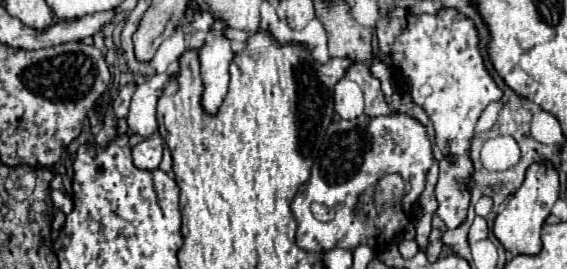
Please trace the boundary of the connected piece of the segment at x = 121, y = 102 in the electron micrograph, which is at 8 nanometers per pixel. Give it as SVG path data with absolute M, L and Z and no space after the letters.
M128 83L120 89L118 93L118 119L122 119L122 113L128 113L128 107L130 107L130 99L132 99L132 93L136 91L136 85L134 83Z

